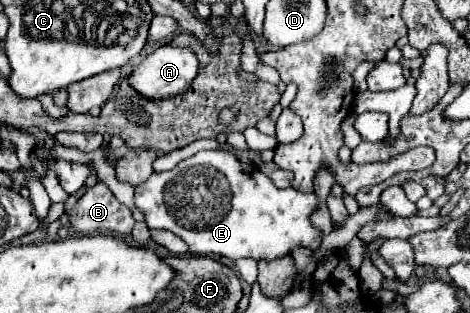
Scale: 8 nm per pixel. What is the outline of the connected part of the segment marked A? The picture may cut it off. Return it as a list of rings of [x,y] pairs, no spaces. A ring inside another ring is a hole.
[[[167,43],[143,59],[143,63],[131,73],[129,83],[133,89],[137,89],[141,95],[149,99],[165,99],[185,93],[191,81],[197,77],[197,71],[199,71],[199,59],[189,47],[175,47]]]

